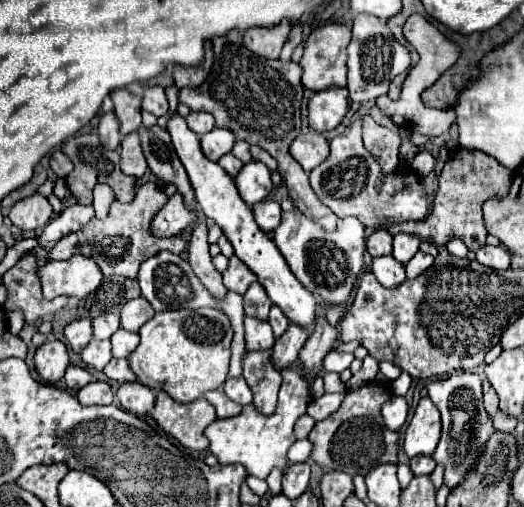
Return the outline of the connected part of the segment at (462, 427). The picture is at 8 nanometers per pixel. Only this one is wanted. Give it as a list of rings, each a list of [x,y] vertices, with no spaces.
[[[462,371],[442,381],[430,381],[426,389],[428,389],[428,397],[442,413],[442,439],[432,459],[444,465],[446,469],[444,481],[450,485],[450,489],[454,489],[464,479],[464,473],[472,469],[476,461],[476,453],[484,445],[484,439],[488,439],[494,433],[492,419],[486,415],[482,405],[482,379],[478,373]]]

